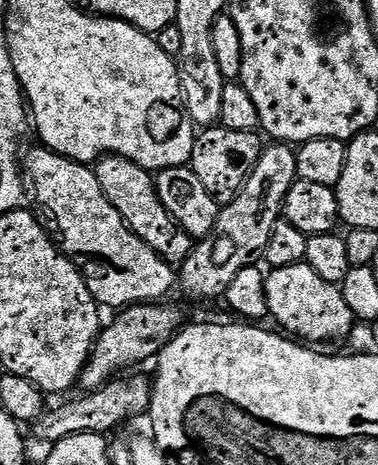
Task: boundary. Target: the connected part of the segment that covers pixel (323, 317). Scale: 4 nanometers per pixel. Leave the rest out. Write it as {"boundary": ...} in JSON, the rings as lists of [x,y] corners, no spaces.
{"boundary":[[[305,261],[290,268],[267,271],[266,304],[271,321],[276,321],[281,326],[277,326],[281,331],[308,344],[344,338],[351,332],[352,325],[357,325],[358,322],[350,312],[339,285],[322,280],[322,276],[318,276],[318,272],[314,272],[314,268],[310,268]]]}

